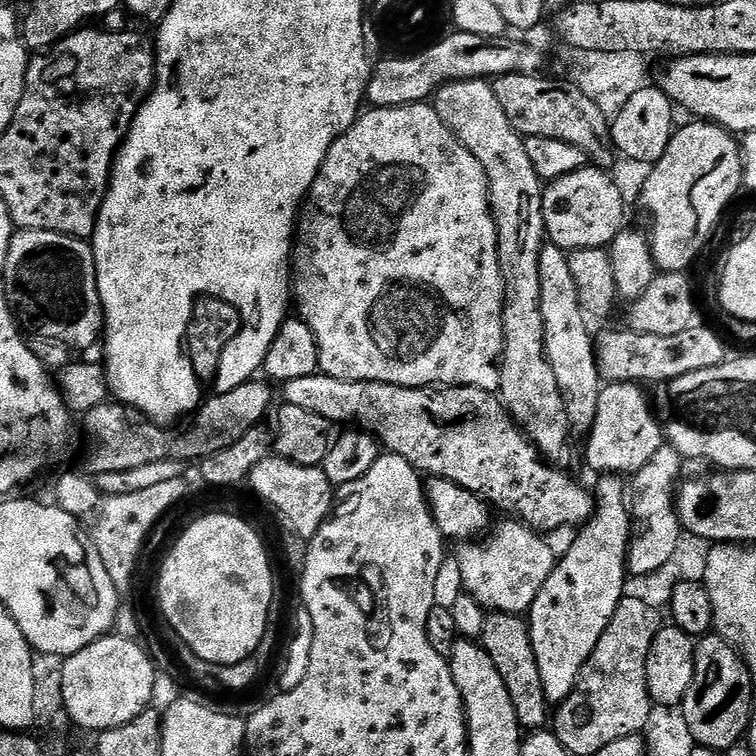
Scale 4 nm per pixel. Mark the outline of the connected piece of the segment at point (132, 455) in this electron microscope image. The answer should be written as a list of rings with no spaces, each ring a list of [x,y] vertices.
[[[253,378],[226,394],[207,397],[196,409],[190,420],[192,425],[185,432],[171,432],[171,427],[157,424],[144,413],[119,402],[105,402],[94,406],[94,410],[83,413],[82,416],[83,435],[85,432],[92,443],[88,464],[96,472],[115,474],[118,471],[150,466],[151,463],[163,460],[194,462],[196,459],[199,461],[203,457],[212,456],[218,450],[226,450],[226,446],[238,442],[242,434],[246,434],[263,421],[260,419],[267,414],[268,407],[269,412],[273,407],[271,387],[273,388],[271,383]]]

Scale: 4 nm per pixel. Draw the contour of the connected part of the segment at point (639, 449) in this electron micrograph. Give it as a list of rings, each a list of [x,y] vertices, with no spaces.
[[[605,383],[600,389],[598,398],[598,418],[594,418],[594,426],[587,433],[588,440],[588,464],[596,471],[596,474],[634,474],[658,454],[658,450],[665,447],[666,437],[659,419],[650,403],[650,396],[643,392],[645,389],[639,383],[614,384]]]

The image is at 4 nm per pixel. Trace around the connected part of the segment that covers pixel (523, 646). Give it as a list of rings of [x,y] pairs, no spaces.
[[[488,612],[485,628],[478,640],[483,644],[486,654],[490,654],[494,666],[498,666],[502,682],[506,682],[506,691],[510,694],[510,702],[514,702],[514,714],[518,714],[521,729],[528,734],[547,729],[550,724],[550,705],[546,690],[542,690],[542,674],[538,674],[538,658],[534,658],[527,619],[514,612]]]

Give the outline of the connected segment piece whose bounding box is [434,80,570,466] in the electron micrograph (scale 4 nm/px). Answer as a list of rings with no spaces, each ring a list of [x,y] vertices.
[[[455,80],[444,84],[434,93],[434,107],[438,118],[442,118],[444,125],[460,139],[462,146],[466,146],[466,150],[470,150],[470,154],[478,158],[488,179],[488,202],[492,206],[492,217],[496,223],[498,258],[504,283],[504,355],[500,361],[498,395],[505,410],[524,431],[524,435],[540,449],[545,460],[557,466],[563,465],[563,460],[568,456],[570,429],[566,406],[562,406],[562,394],[558,390],[558,382],[554,378],[554,370],[550,366],[544,345],[538,282],[538,262],[546,243],[542,210],[545,185],[534,170],[534,162],[530,162],[530,154],[526,154],[525,137],[516,132],[510,118],[506,118],[506,110],[502,110],[502,105],[498,103],[498,94],[494,94],[488,80]]]

